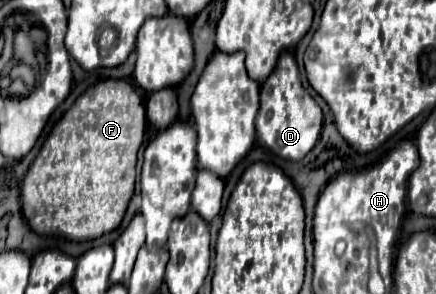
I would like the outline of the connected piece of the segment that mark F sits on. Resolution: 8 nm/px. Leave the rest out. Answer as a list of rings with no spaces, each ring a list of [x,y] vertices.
[[[103,79],[77,97],[71,109],[53,125],[23,179],[23,215],[31,229],[39,235],[65,235],[69,239],[85,241],[119,227],[135,189],[137,151],[143,143],[145,123],[147,119],[141,97],[125,79]]]

